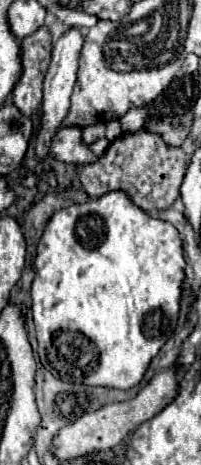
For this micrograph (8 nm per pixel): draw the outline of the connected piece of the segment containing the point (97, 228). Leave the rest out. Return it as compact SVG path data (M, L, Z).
M111 191L109 195L103 195L99 199L89 199L87 203L71 205L67 209L57 211L47 223L45 233L41 237L41 249L37 249L37 259L35 259L35 279L31 285L31 299L33 299L31 311L33 311L35 329L37 329L39 357L43 367L55 373L61 381L69 381L69 383L101 385L101 387L117 387L117 389L135 387L143 379L151 359L159 353L159 349L167 343L167 339L173 335L177 327L179 305L181 305L181 285L185 279L183 269L185 269L185 257L183 257L177 229L167 221L149 217L139 207L133 207L133 203L129 203L129 197L123 191Z

